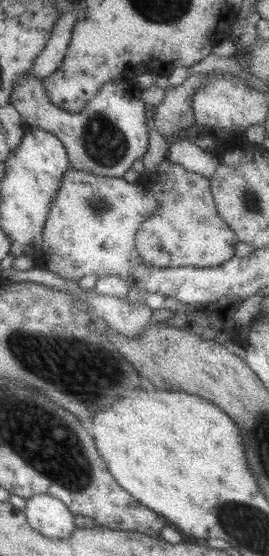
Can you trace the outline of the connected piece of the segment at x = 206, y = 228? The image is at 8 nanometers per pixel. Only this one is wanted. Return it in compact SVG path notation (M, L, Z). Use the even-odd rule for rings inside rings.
M167 159L152 172L154 175L149 172L144 176L144 182L147 183L150 175L148 190L154 194L159 209L136 231L135 246L140 263L162 269L182 266L209 268L222 266L233 258L239 241L215 210L209 178L186 171Z

